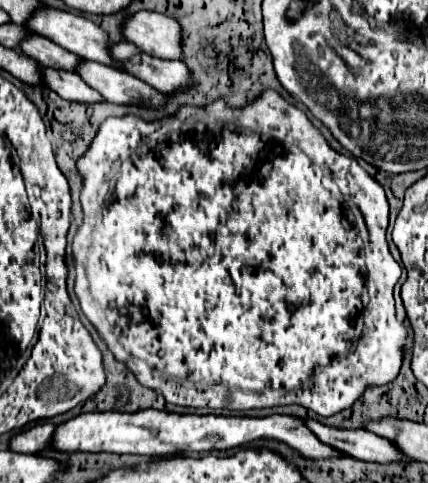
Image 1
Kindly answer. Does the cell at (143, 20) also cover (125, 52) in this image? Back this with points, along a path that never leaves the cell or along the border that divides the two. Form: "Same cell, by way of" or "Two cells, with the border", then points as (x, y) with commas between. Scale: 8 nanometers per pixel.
Two cells, with the border (123, 40), (133, 43), (141, 52), (146, 52), (148, 55), (161, 57), (162, 59), (181, 60)

